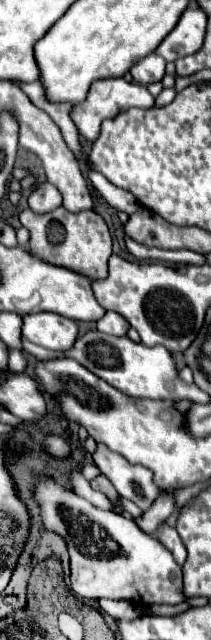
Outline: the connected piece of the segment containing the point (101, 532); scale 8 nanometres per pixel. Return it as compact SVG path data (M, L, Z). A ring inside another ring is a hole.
M41 477L37 481L35 499L41 507L45 527L59 533L67 541L69 555L71 555L71 589L75 591L75 595L79 595L83 599L91 599L91 601L105 599L105 597L107 599L125 599L125 601L133 601L133 603L141 603L141 605L153 605L153 603L175 605L175 603L181 603L187 599L183 593L181 567L175 563L169 549L165 549L165 545L161 541L157 541L157 537L141 531L133 519L125 519L123 515L117 515L113 511L97 509L89 501L81 499L73 491L59 487L57 483L53 483L47 477Z

